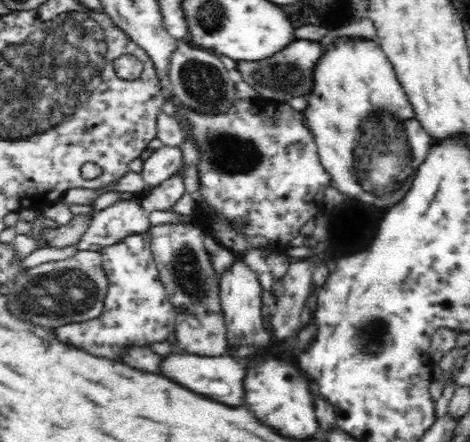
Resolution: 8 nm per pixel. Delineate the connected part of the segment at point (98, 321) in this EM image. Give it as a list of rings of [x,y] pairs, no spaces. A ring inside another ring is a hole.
[[[147,232],[128,236],[122,242],[104,247],[99,252],[108,280],[104,312],[92,320],[68,323],[54,331],[61,340],[73,347],[120,361],[122,347],[148,347],[154,342],[166,340],[176,324],[177,310],[169,301],[160,281]]]

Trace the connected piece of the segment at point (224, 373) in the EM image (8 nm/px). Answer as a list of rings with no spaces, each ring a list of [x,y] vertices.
[[[172,353],[166,356],[160,356],[161,361],[159,372],[166,378],[176,380],[178,384],[204,394],[212,400],[224,402],[228,406],[242,406],[244,404],[244,386],[243,380],[245,370],[240,361],[232,357],[230,354],[222,354],[217,357],[198,356],[190,353]]]

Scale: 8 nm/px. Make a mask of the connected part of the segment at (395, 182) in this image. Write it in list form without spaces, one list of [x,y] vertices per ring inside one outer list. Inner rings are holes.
[[[348,37],[346,40],[338,40],[332,46],[328,46],[326,52],[313,64],[313,69],[310,71],[311,87],[309,93],[305,96],[306,107],[303,110],[303,118],[305,125],[312,131],[313,138],[317,145],[317,154],[319,160],[324,166],[324,169],[330,174],[331,184],[340,192],[352,199],[362,201],[365,208],[369,205],[376,206],[376,208],[388,208],[394,203],[400,202],[405,196],[404,190],[410,190],[410,182],[406,182],[408,178],[414,178],[416,174],[416,166],[420,166],[420,162],[424,162],[424,158],[428,156],[429,147],[431,146],[431,137],[426,133],[426,129],[422,128],[420,121],[416,119],[416,113],[412,108],[412,103],[408,101],[406,92],[400,84],[399,79],[395,73],[395,67],[388,60],[387,55],[378,46],[374,40],[366,40],[364,37],[352,38]]]

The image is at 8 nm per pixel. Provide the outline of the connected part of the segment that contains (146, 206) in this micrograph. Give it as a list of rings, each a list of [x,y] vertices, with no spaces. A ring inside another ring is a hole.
[[[175,173],[160,186],[154,187],[147,197],[138,197],[138,202],[147,215],[150,212],[158,212],[158,210],[161,212],[172,211],[186,192],[183,176]]]

